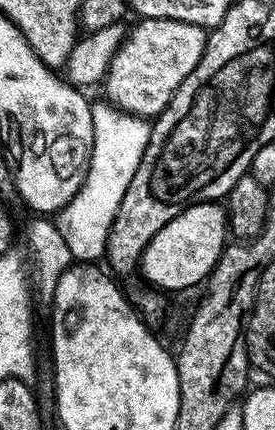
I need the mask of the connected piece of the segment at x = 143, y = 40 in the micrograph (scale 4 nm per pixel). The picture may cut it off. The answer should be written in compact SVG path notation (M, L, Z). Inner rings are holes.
M145 18L137 23L127 31L127 37L117 48L102 79L102 87L111 105L127 114L152 120L168 107L182 80L186 80L202 60L208 34L205 27L169 18Z

